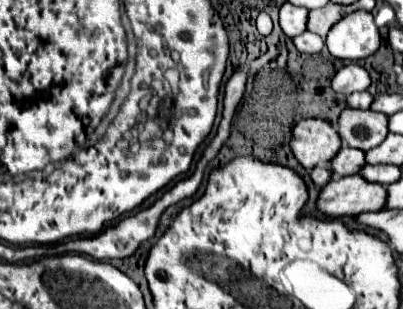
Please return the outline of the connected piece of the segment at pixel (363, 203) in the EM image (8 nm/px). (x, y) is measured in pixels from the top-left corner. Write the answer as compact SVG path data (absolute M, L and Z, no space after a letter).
M360 175L330 179L320 189L316 209L326 217L354 217L364 211L378 211L386 203L386 189L366 183Z

